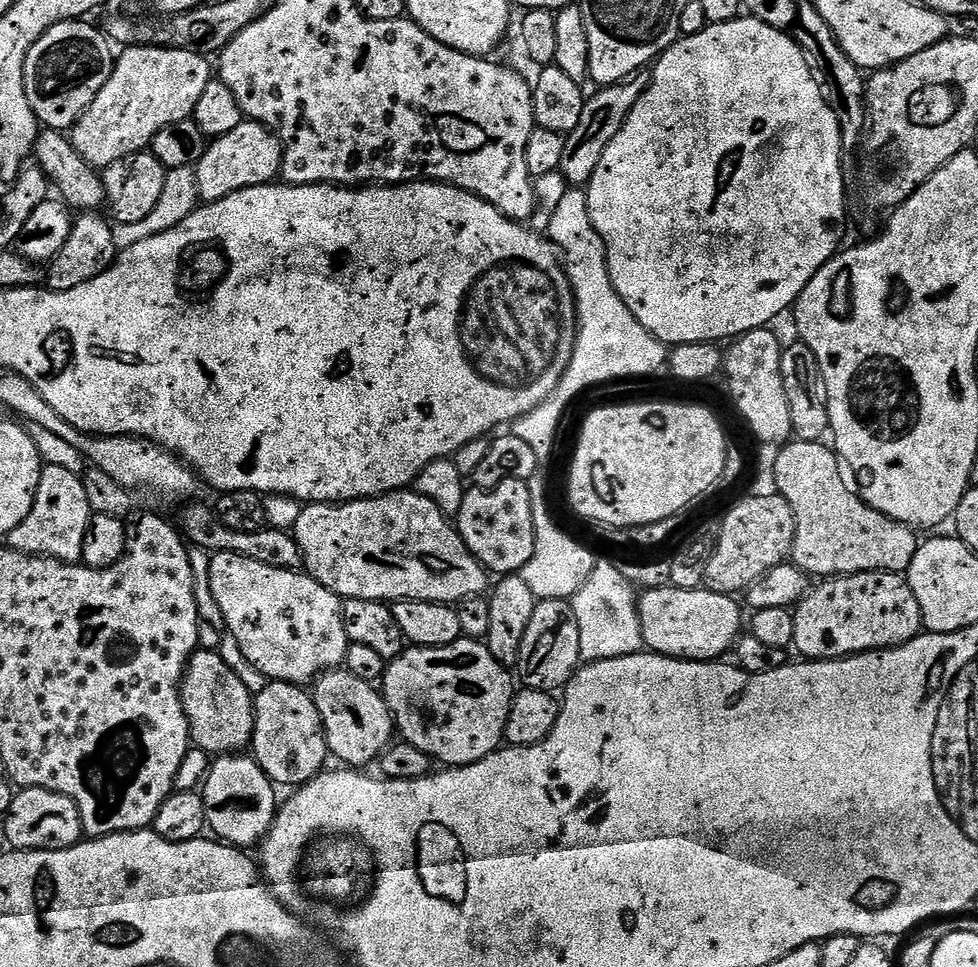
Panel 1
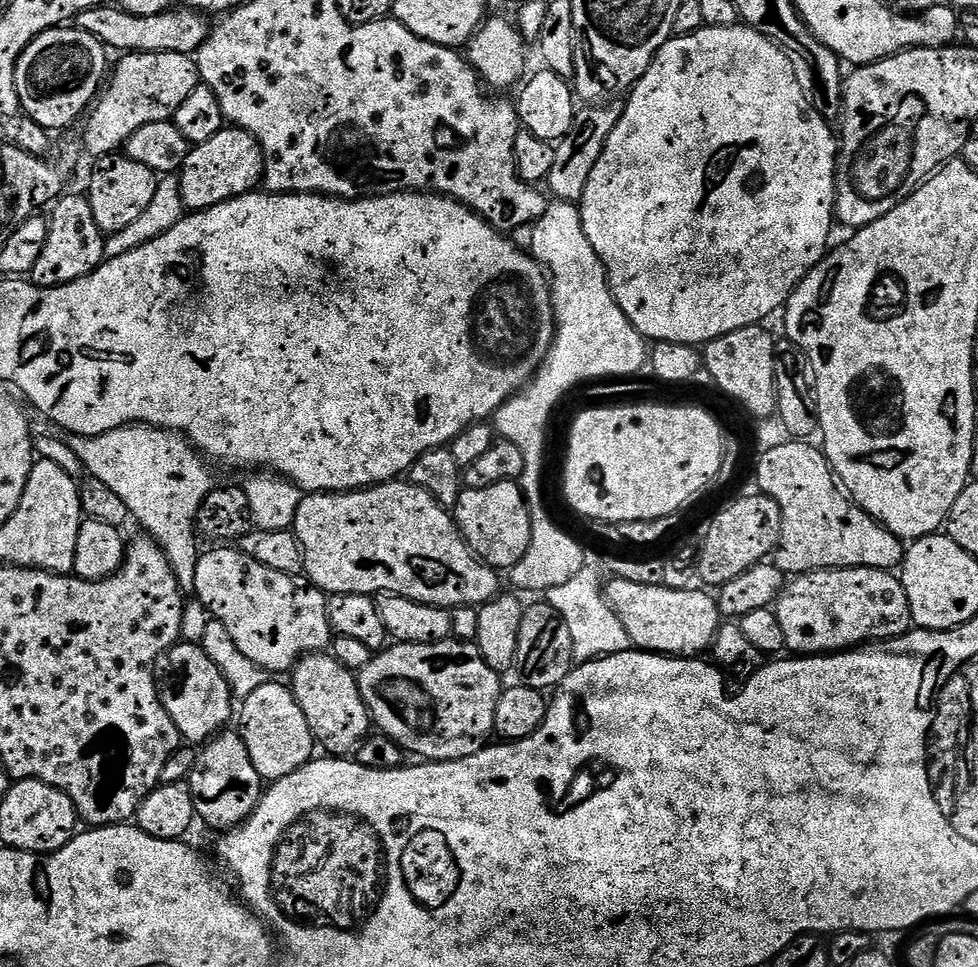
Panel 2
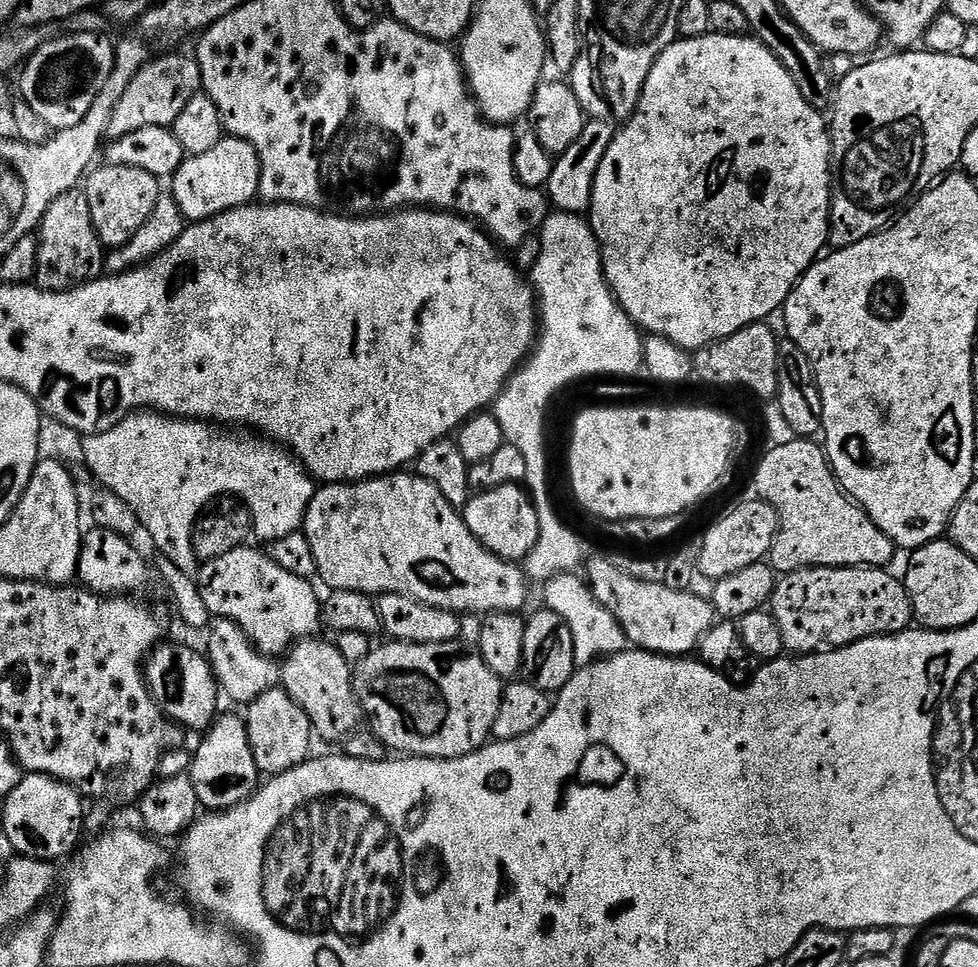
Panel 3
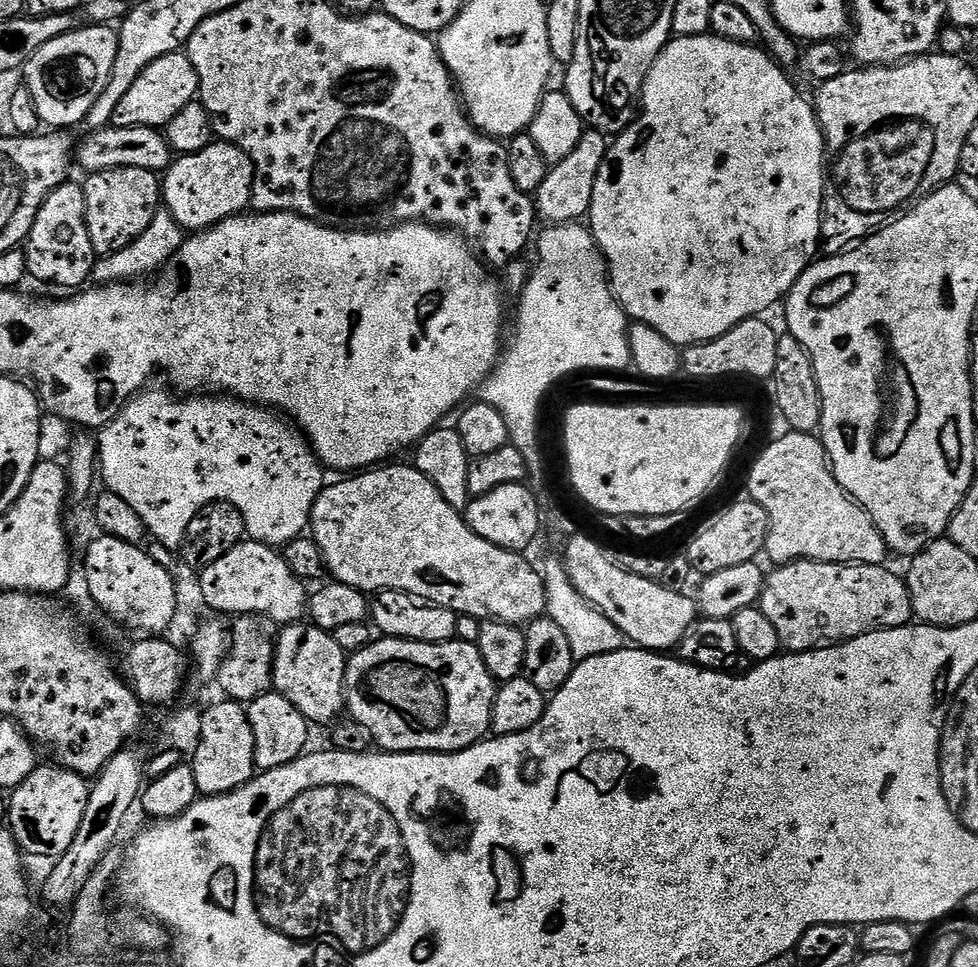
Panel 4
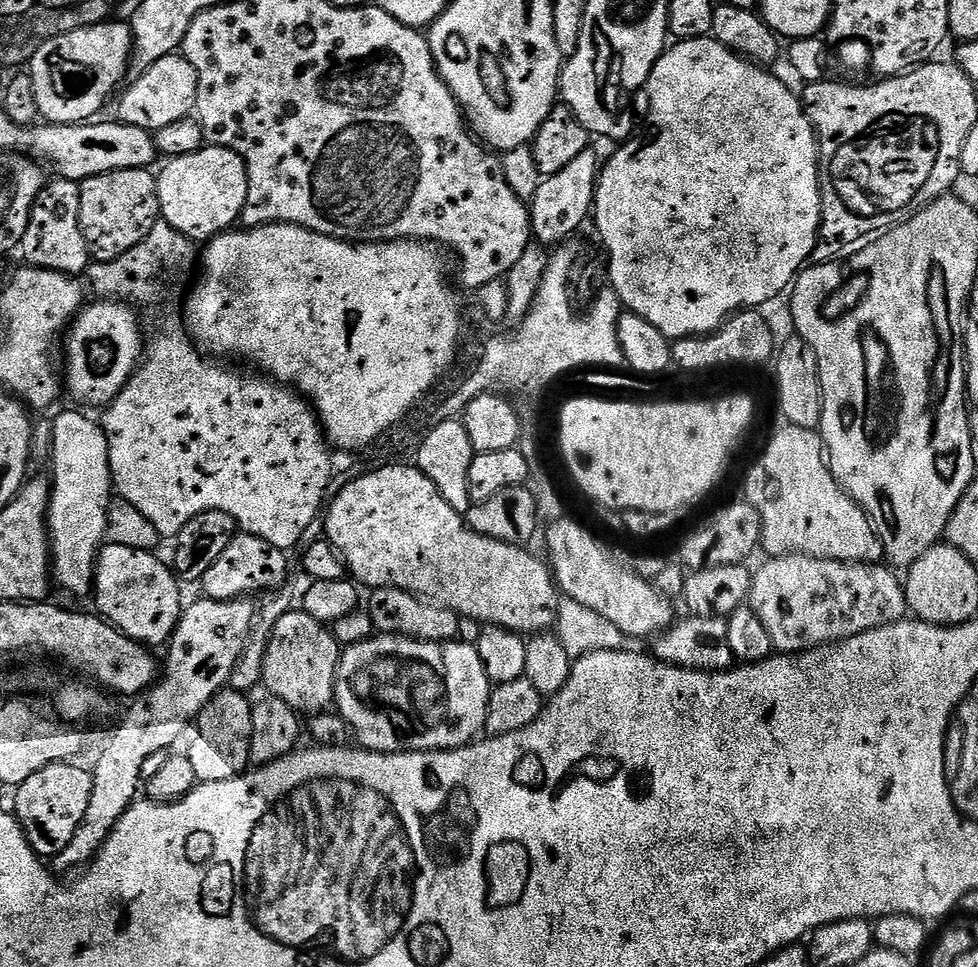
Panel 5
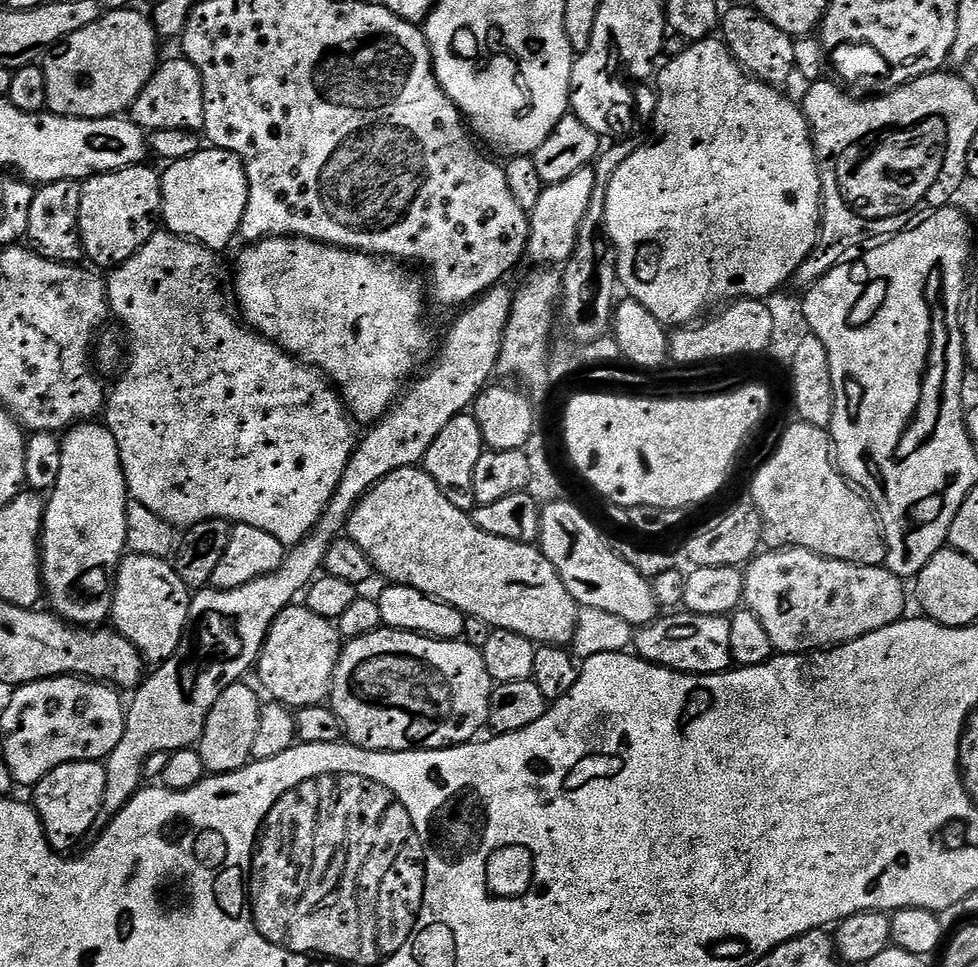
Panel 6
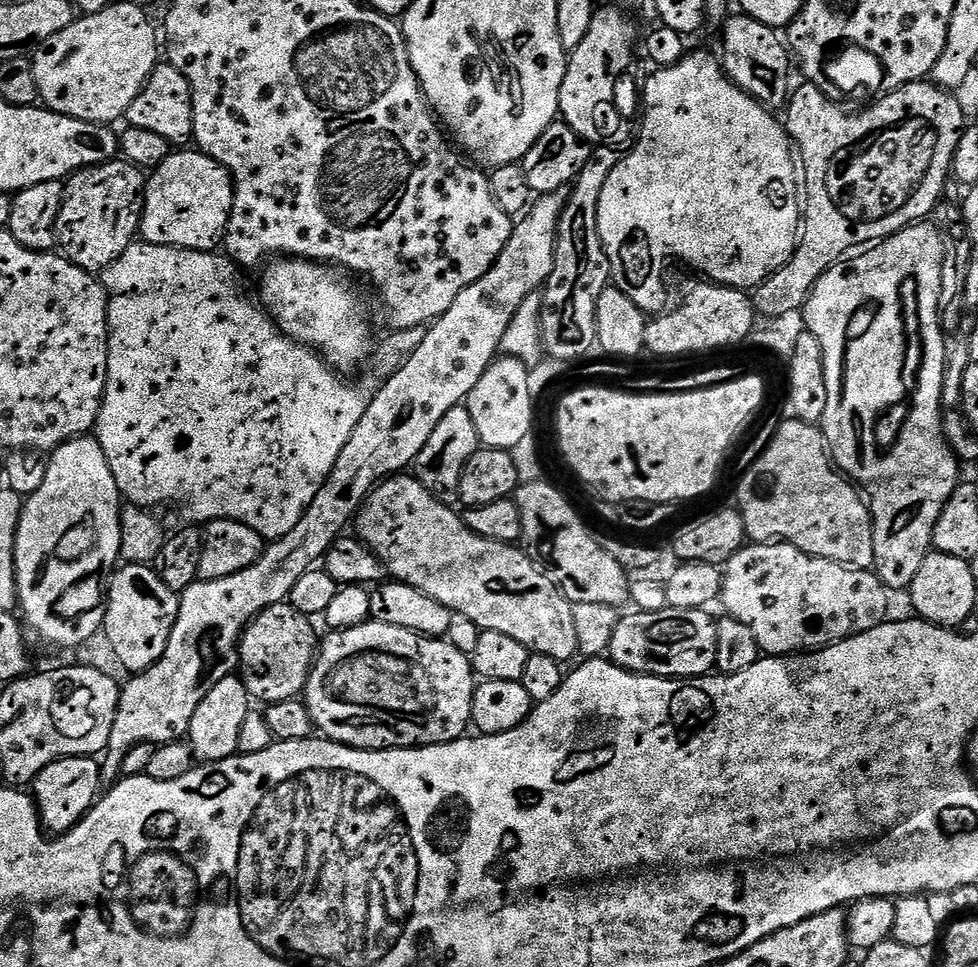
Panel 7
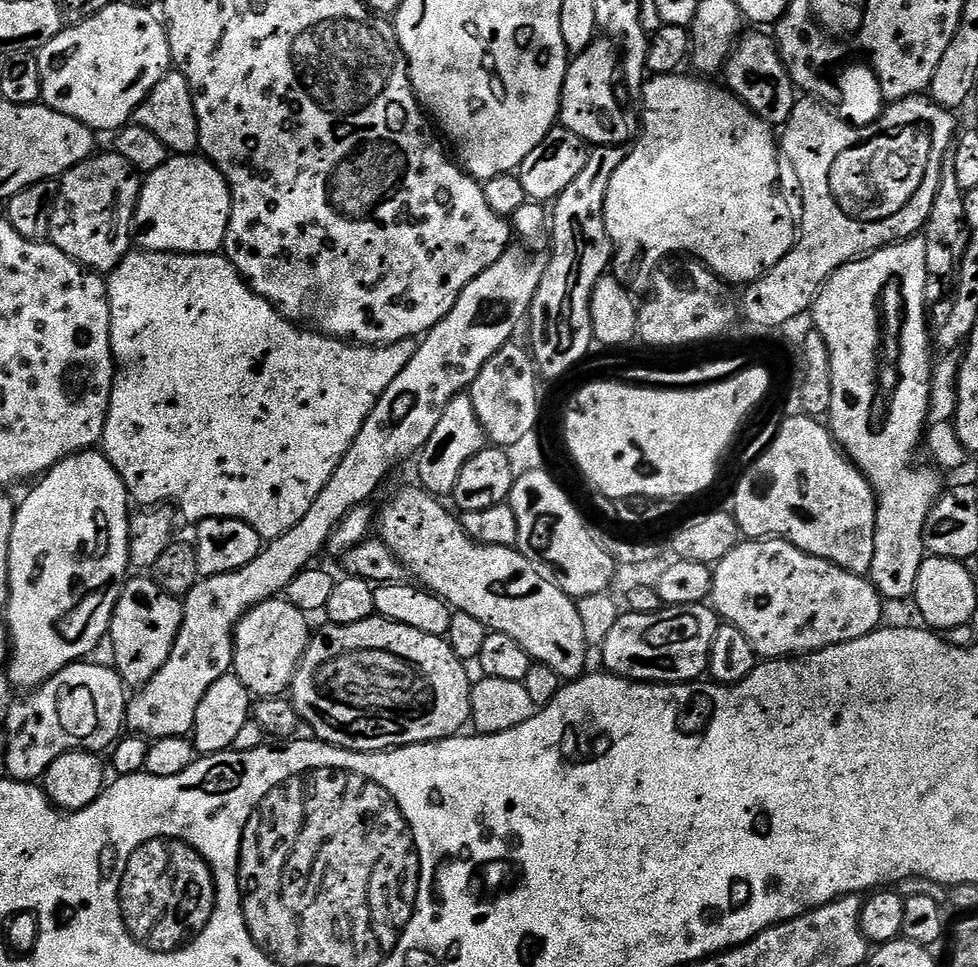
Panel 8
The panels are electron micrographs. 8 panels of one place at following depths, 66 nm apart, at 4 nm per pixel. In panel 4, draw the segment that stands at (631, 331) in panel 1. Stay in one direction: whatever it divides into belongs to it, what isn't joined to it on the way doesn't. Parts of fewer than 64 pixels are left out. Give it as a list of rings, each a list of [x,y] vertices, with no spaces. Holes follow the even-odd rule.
[[[580,222],[552,224],[538,235],[536,266],[524,286],[516,316],[514,334],[501,351],[494,371],[479,387],[475,397],[493,406],[506,419],[509,443],[520,451],[526,460],[528,472],[538,474],[539,458],[534,452],[534,408],[544,388],[562,374],[584,373],[587,366],[620,366],[631,364],[628,330],[630,320],[627,312],[615,298],[607,276],[600,275],[603,252],[597,246],[591,229]]]

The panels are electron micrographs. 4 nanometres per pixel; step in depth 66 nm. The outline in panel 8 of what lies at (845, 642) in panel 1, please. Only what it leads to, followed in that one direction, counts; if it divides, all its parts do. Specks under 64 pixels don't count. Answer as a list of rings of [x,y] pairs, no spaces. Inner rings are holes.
[[[745,539],[715,565],[712,573],[711,607],[723,623],[732,624],[750,638],[760,658],[795,658],[818,648],[854,642],[881,627],[884,601],[868,576],[859,576],[829,560],[806,554],[789,540]]]

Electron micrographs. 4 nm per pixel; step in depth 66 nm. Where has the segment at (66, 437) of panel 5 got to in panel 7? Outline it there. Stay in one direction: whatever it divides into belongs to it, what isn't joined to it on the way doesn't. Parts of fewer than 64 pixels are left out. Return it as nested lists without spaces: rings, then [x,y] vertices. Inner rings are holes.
[[[91,435],[80,436],[77,440],[68,440],[64,444],[59,444],[47,457],[46,461],[45,481],[36,493],[24,500],[24,511],[20,515],[20,526],[16,531],[16,594],[18,608],[19,611],[24,611],[24,616],[22,615],[23,623],[31,631],[33,628],[46,643],[53,644],[56,648],[76,648],[79,644],[86,643],[95,632],[97,635],[104,627],[106,589],[110,584],[110,573],[121,563],[122,526],[120,525],[120,514],[122,511],[122,493],[118,490],[118,482],[114,482],[110,462],[102,450],[100,441]]]

